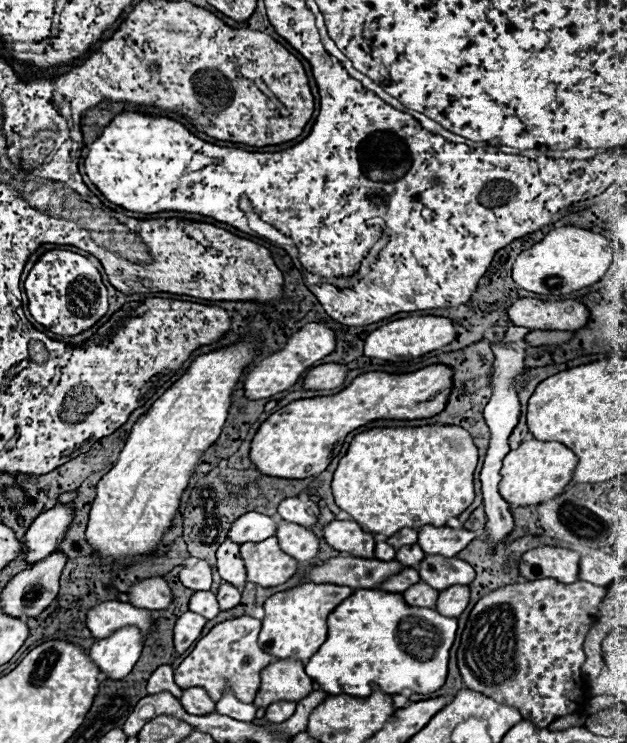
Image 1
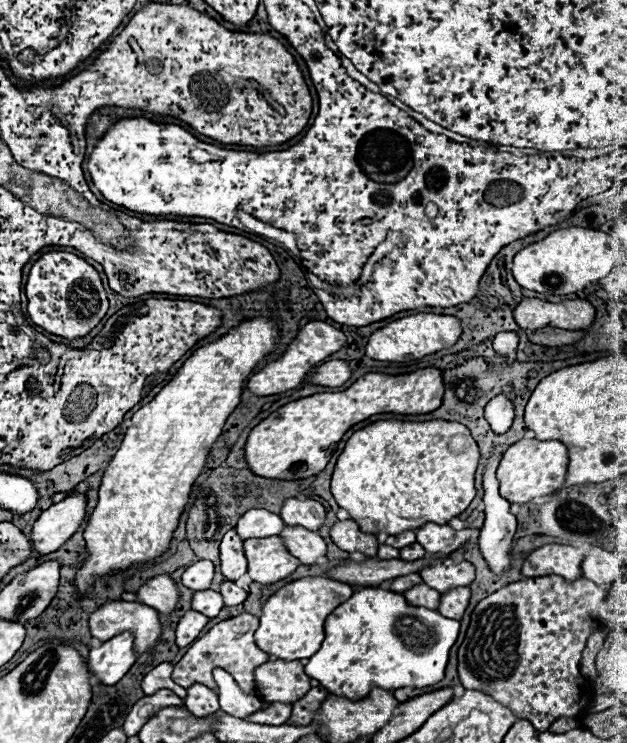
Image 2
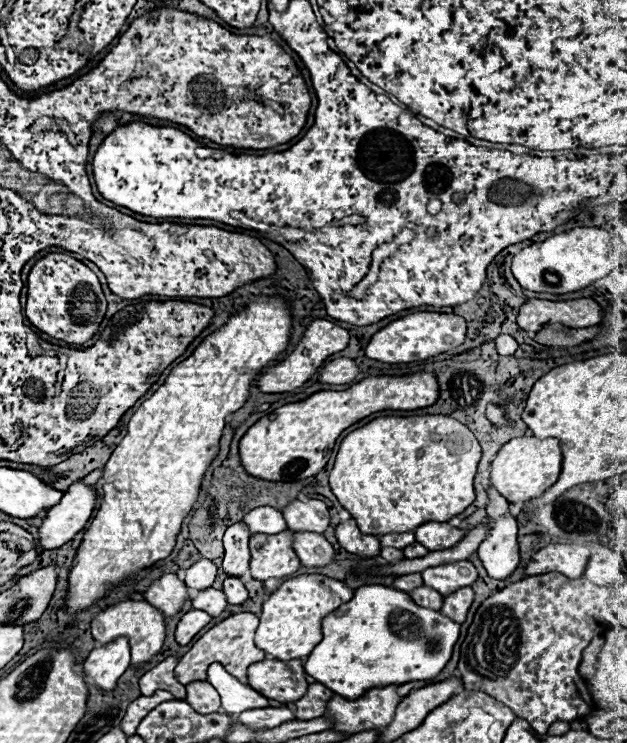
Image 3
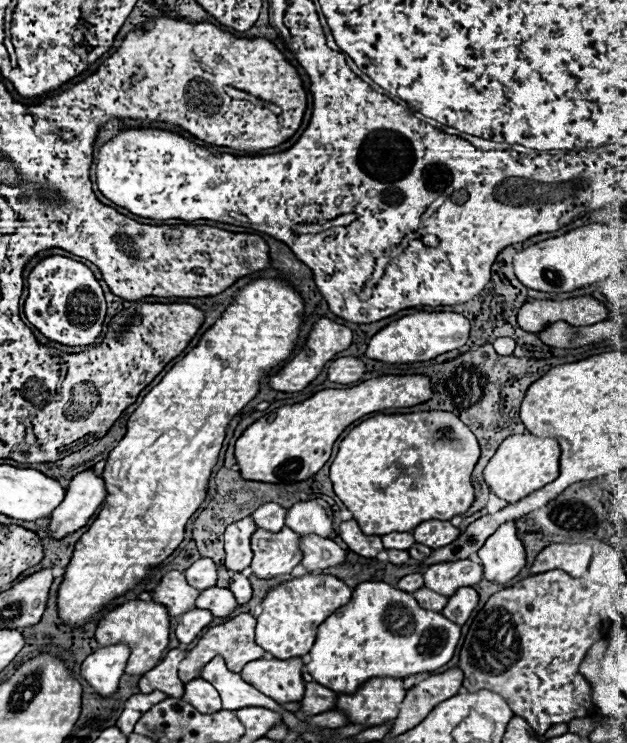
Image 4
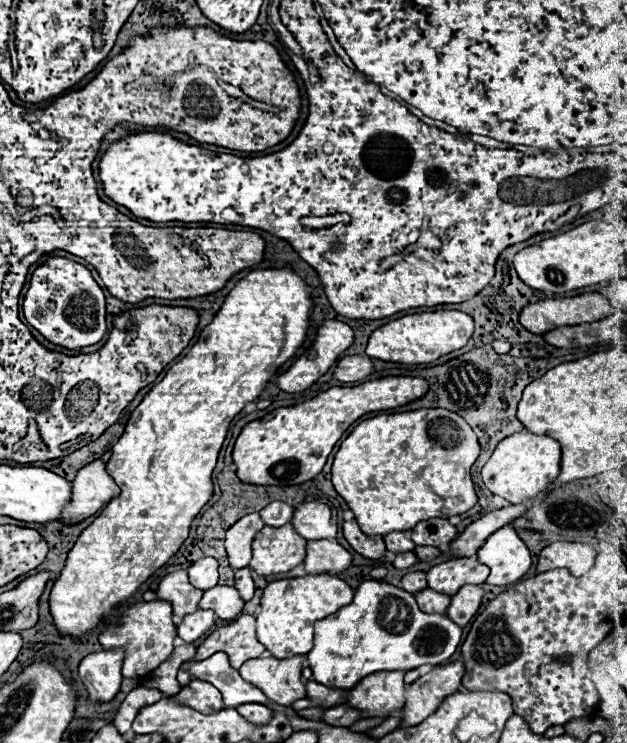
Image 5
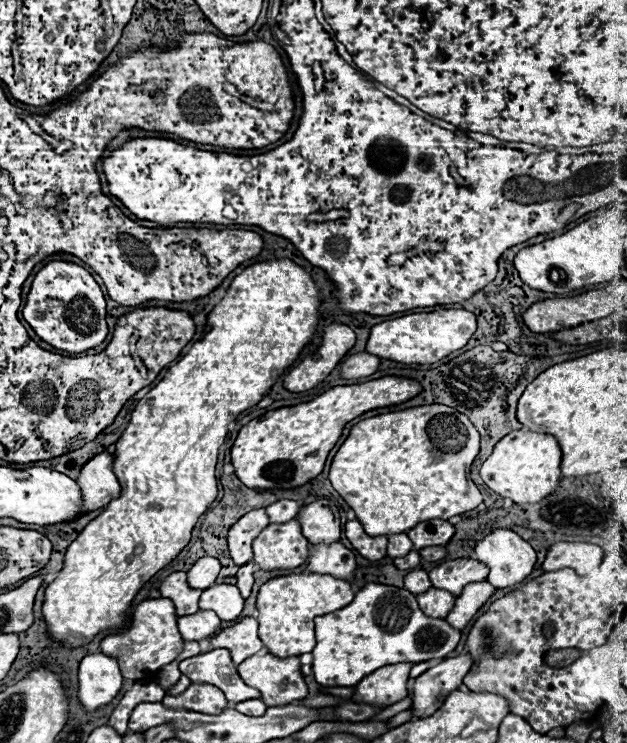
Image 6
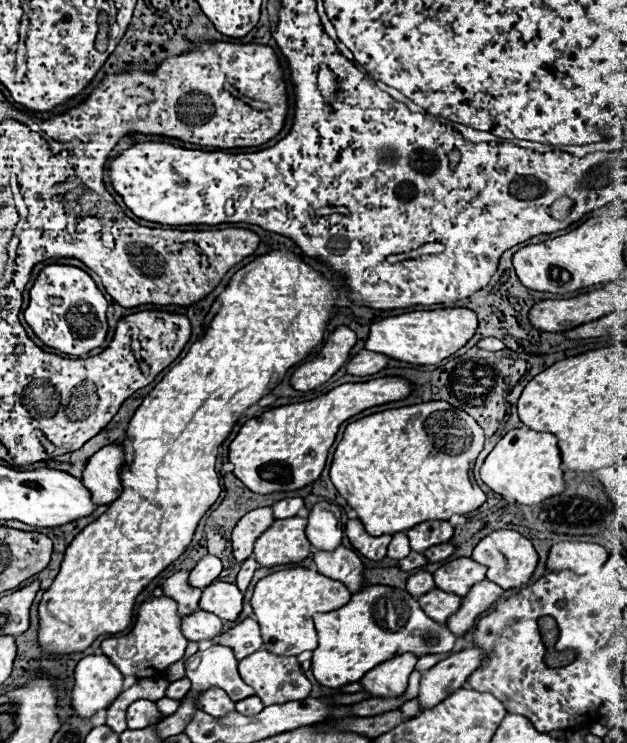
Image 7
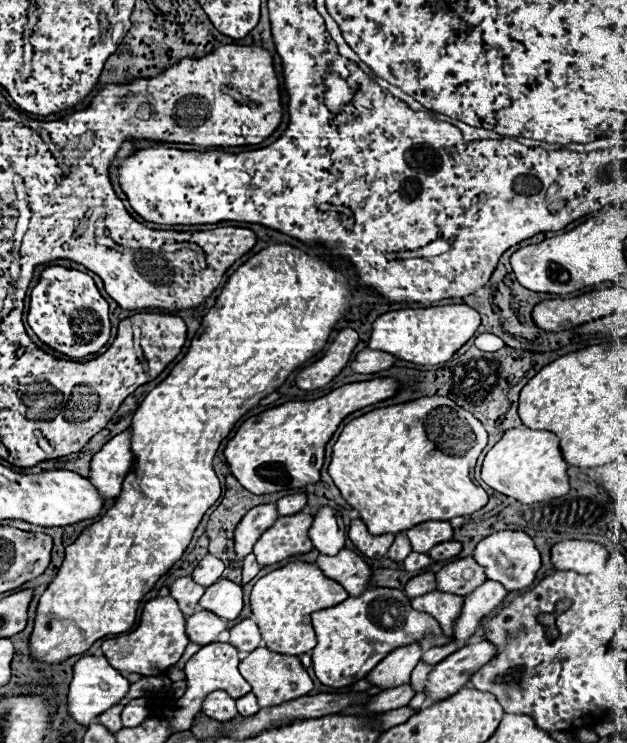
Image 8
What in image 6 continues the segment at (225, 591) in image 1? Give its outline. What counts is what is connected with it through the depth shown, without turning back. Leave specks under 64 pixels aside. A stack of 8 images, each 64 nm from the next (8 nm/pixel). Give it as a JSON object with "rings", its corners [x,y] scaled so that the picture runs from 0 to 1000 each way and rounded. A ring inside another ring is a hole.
{"rings":[[[396,756],[396,759],[383,762],[383,767],[380,767],[380,773],[376,773],[376,778],[380,778],[380,786],[376,786],[376,789],[383,791],[383,797],[386,797],[389,805],[399,802],[402,783],[405,783],[405,778],[402,778],[405,767],[408,767],[408,759],[405,759],[405,756]]]}

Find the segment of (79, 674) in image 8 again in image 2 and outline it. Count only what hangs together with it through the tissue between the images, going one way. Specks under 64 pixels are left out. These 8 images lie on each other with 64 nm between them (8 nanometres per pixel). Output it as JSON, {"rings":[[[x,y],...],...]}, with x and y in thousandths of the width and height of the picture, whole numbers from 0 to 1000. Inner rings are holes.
{"rings":[[[198,851],[144,875],[140,899],[166,923],[182,923],[217,891],[211,864],[214,856]]]}

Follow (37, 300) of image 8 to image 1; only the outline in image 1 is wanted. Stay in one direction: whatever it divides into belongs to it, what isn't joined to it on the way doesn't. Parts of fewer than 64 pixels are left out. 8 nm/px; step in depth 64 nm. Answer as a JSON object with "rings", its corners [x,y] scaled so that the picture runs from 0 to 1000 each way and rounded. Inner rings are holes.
{"rings":[[[80,336],[61,347],[41,380],[45,415],[51,428],[96,452],[121,452],[147,441],[172,420],[172,390],[147,353],[108,336]]]}

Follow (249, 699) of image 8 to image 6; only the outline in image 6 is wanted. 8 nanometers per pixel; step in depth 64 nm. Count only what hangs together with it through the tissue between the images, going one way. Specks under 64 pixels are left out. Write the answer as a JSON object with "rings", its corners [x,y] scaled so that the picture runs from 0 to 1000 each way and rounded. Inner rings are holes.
{"rings":[[[405,939],[405,942],[396,942],[396,945],[380,945],[373,953],[386,961],[396,961],[396,964],[415,964],[415,961],[421,961],[424,948],[418,942]]]}

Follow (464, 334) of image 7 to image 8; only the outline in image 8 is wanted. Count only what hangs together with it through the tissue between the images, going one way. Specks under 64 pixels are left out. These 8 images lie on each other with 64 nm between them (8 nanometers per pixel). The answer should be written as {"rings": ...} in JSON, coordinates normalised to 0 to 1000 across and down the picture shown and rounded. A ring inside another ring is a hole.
{"rings":[[[711,409],[686,415],[648,415],[609,423],[593,441],[587,468],[612,471],[660,490],[705,490],[721,482],[762,444],[766,423],[743,409]]]}

